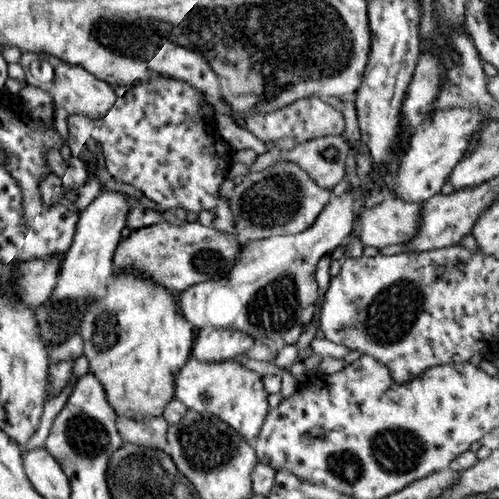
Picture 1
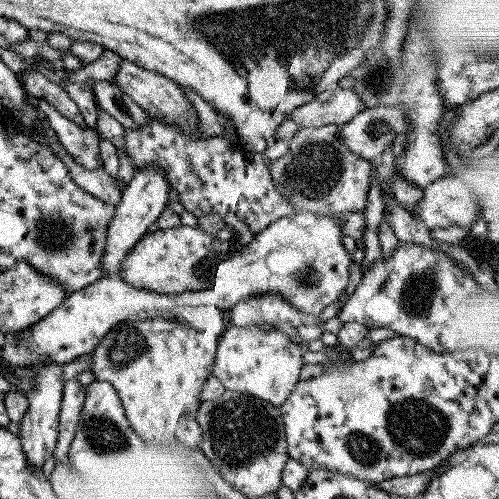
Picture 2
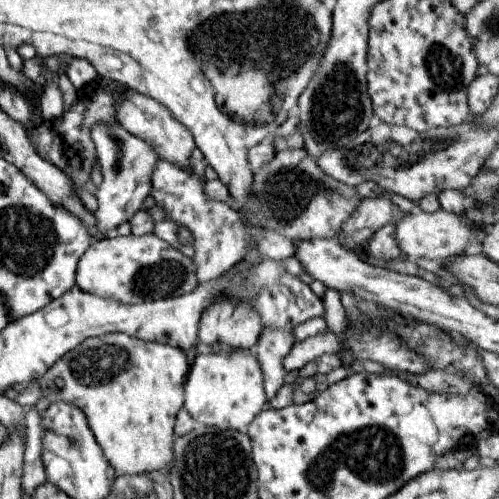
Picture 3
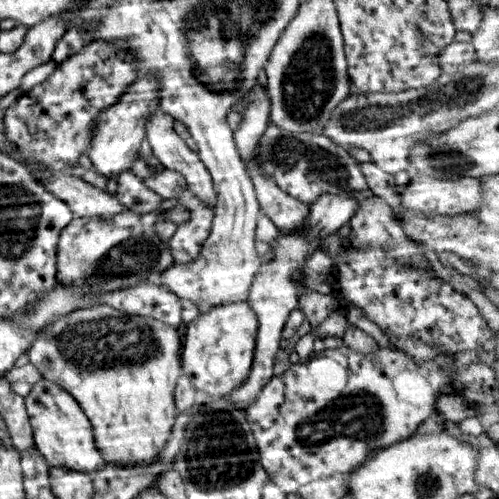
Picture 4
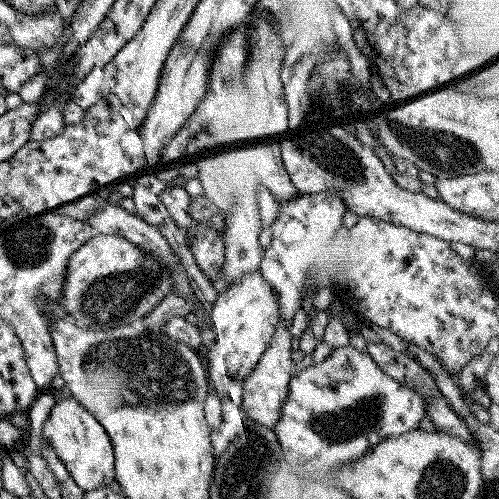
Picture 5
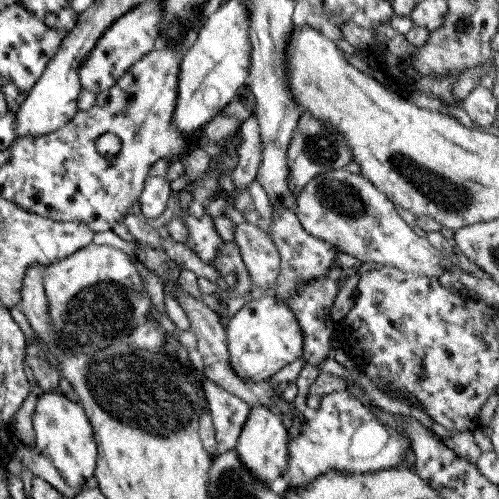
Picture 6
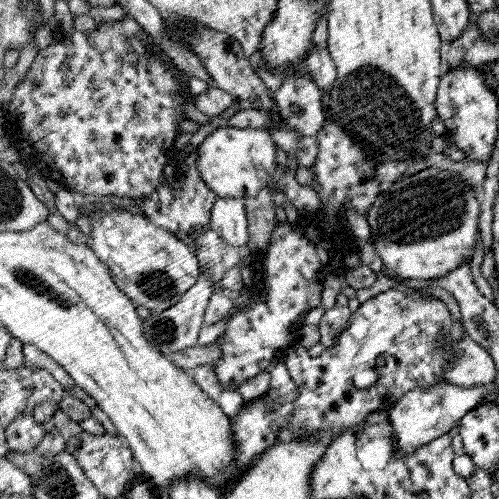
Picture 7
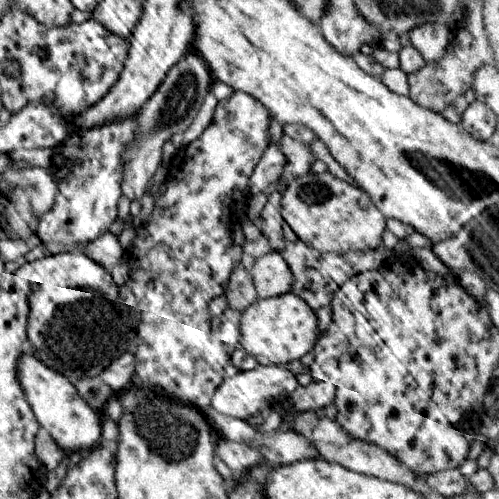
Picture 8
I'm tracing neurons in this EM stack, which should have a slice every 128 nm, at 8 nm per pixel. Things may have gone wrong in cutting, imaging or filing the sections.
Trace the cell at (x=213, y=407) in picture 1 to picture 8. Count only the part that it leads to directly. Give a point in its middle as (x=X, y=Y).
(x=278, y=331)

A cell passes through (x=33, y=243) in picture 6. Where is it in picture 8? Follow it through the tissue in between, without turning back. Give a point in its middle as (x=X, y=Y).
(x=38, y=183)

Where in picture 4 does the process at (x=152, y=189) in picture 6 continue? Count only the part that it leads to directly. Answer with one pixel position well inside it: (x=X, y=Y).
(x=132, y=194)

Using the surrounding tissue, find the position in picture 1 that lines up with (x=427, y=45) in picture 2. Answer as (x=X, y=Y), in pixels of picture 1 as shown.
(x=394, y=65)

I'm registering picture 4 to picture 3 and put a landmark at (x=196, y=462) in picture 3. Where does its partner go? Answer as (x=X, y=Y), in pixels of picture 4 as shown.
(x=188, y=434)

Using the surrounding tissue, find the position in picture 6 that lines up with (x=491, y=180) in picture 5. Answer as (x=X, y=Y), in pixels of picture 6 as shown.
(x=498, y=226)

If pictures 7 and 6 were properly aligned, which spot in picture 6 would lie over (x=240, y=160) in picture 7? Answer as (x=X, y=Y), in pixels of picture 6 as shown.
(x=276, y=336)

